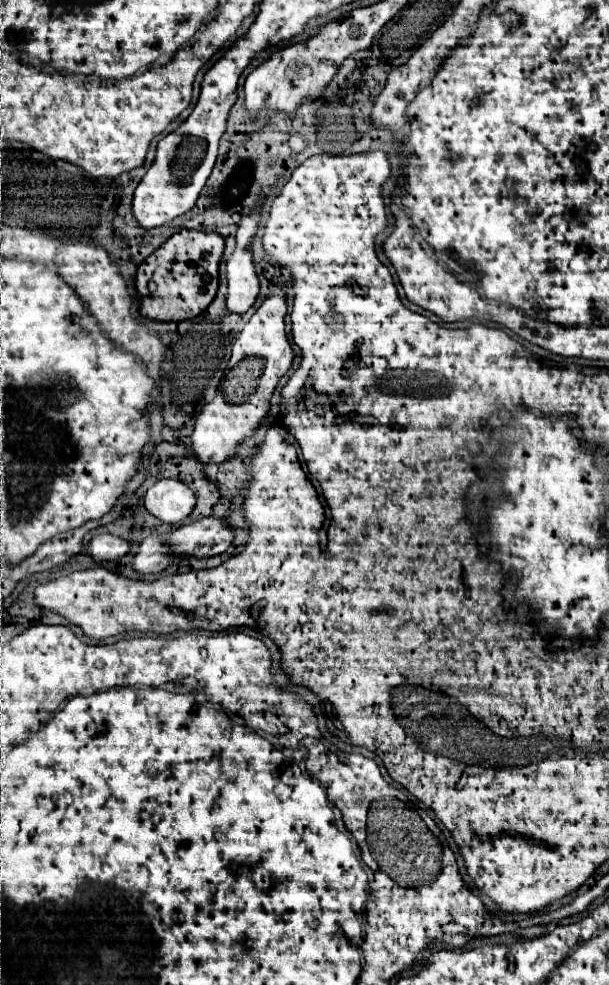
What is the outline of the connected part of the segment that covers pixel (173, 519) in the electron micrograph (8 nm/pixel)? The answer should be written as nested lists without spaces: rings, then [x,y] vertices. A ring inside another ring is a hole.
[[[162,478],[144,496],[146,510],[162,522],[176,524],[190,516],[196,504],[194,492],[178,480]]]

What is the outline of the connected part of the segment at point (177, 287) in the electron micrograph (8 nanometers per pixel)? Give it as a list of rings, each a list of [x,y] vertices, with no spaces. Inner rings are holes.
[[[182,230],[174,236],[170,236],[154,254],[150,254],[138,268],[140,272],[136,274],[136,290],[140,294],[140,314],[144,318],[150,318],[150,320],[158,320],[158,322],[168,322],[168,320],[190,320],[192,316],[200,316],[200,312],[204,312],[208,308],[208,304],[214,300],[214,294],[218,290],[218,264],[220,264],[220,256],[224,252],[224,240],[222,236],[214,234],[214,232],[196,232],[196,230]]]

